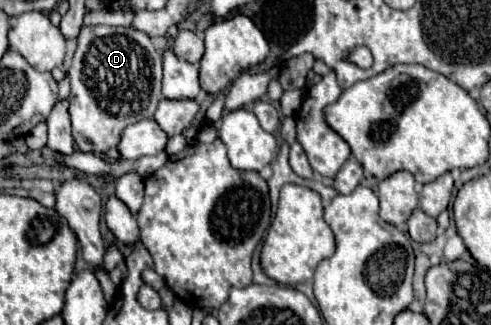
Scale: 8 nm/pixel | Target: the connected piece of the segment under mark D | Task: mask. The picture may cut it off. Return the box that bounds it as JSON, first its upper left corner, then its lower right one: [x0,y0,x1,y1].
[69,26,161,152]

